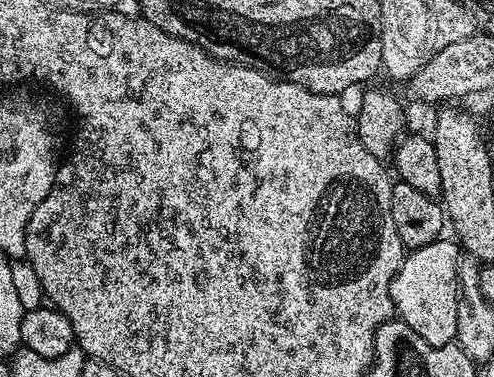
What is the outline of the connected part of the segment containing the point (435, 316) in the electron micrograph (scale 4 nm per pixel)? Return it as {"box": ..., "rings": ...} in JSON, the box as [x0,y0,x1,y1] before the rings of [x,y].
{"box":[390,237,459,347],"rings":[[[446,237],[437,239],[435,243],[413,248],[403,258],[390,286],[397,318],[420,333],[428,345],[444,347],[456,340],[459,262],[459,244]]]}

